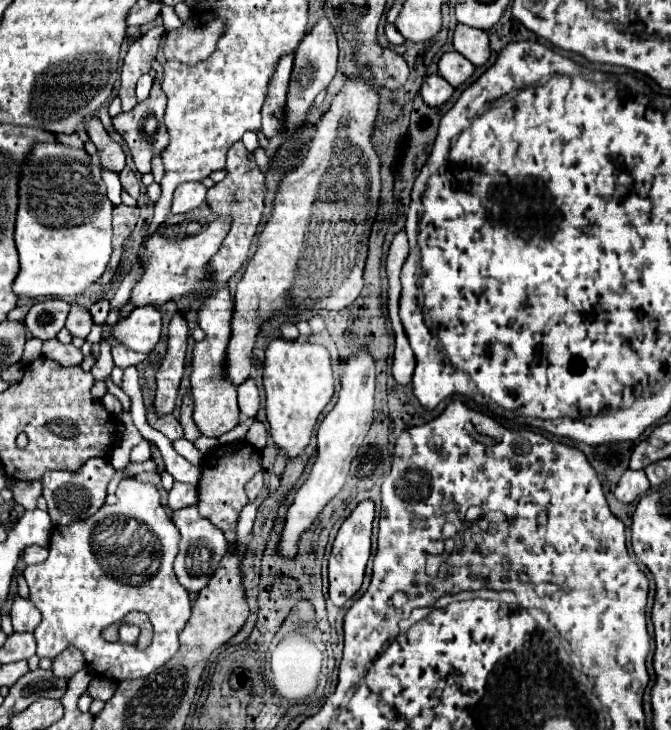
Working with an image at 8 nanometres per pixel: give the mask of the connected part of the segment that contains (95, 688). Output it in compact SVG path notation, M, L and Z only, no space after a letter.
M96 676L92 680L92 684L88 686L88 692L92 694L92 698L98 698L98 700L108 700L112 696L112 692L116 690L116 682L114 680L104 680L100 676Z

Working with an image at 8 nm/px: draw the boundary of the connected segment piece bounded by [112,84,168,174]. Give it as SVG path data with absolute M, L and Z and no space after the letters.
M158 84L152 86L152 92L150 96L136 104L130 112L122 112L118 116L112 118L114 122L114 128L116 132L122 134L122 138L126 140L130 152L132 152L132 158L134 158L134 164L136 164L136 170L140 174L144 172L150 172L150 160L154 154L160 154L164 150L164 144L168 144L168 134L166 134L166 128L164 128L164 110L166 110L166 96L164 92L160 90Z

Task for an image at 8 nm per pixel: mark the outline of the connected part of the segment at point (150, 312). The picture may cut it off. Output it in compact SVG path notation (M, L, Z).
M140 306L134 308L126 318L118 318L118 322L108 326L108 334L122 346L148 354L158 338L160 338L162 318L156 306Z

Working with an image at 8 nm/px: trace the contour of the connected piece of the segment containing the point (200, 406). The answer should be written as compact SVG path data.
M220 286L210 292L201 311L198 311L198 324L206 332L206 340L198 342L192 352L192 398L194 398L194 422L204 436L220 438L238 424L238 404L236 386L226 376L226 348L232 336L232 316L234 300L230 298L228 286Z

